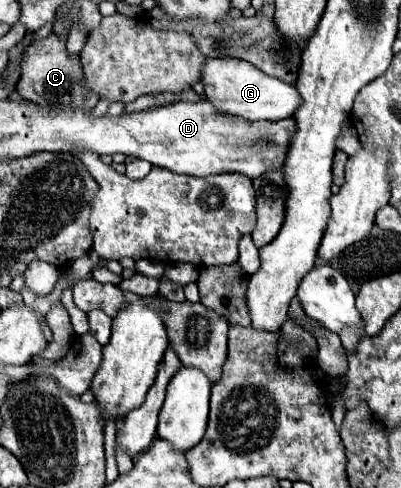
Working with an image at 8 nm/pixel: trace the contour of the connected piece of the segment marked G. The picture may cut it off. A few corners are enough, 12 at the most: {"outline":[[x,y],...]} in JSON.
{"outline":[[205,59],[201,83],[215,109],[279,121],[299,93],[239,59]]}

